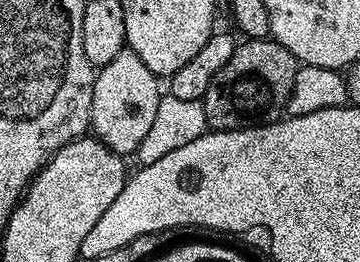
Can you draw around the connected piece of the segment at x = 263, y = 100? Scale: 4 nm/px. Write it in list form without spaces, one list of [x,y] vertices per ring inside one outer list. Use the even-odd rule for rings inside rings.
[[[245,39],[227,59],[223,71],[211,79],[203,104],[209,129],[251,129],[255,125],[272,123],[282,116],[291,93],[291,83],[299,62],[287,47],[272,39]]]

